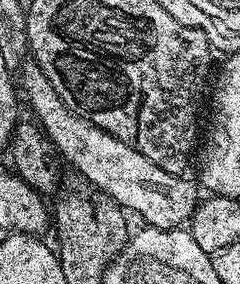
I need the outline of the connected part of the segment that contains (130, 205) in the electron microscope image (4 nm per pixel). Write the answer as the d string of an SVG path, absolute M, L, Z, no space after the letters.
M23 62L20 74L21 94L25 102L27 99L38 127L53 143L55 152L63 160L66 158L82 174L79 176L85 182L112 197L118 202L118 206L127 212L135 211L147 227L178 229L191 222L191 216L200 203L197 186L194 188L182 175L164 173L160 165L148 161L148 157L132 149L132 145L92 125L92 121L72 113L72 109L68 109L68 105L60 101L60 93L56 93L52 81L44 77L44 69L40 69L38 63Z

